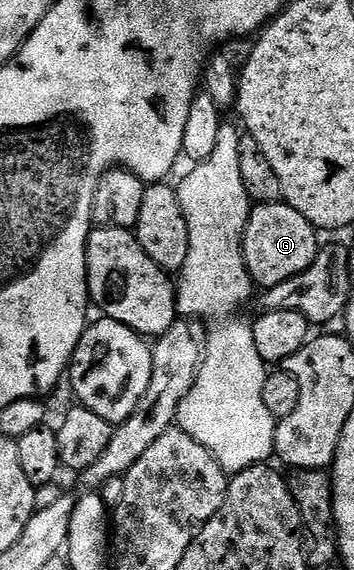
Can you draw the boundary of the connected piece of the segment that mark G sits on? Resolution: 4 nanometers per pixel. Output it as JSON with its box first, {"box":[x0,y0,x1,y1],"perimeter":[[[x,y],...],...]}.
{"box":[243,202,320,290],"perimeter":[[[286,202],[255,204],[243,235],[243,257],[252,285],[259,287],[260,284],[260,289],[266,290],[302,274],[315,261],[320,250],[319,236],[309,218],[305,218],[305,214],[297,214],[297,210]]]}

